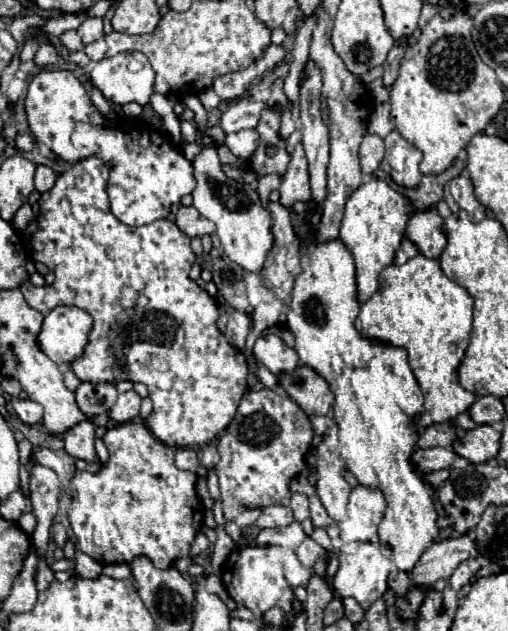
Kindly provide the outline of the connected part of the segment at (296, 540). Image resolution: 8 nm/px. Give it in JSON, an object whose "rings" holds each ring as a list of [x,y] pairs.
{"rings":[[[298,521],[290,523],[288,527],[282,529],[260,529],[258,537],[256,537],[256,545],[280,545],[280,547],[288,547],[288,549],[296,549],[302,541],[304,541],[304,531],[300,527]]]}

